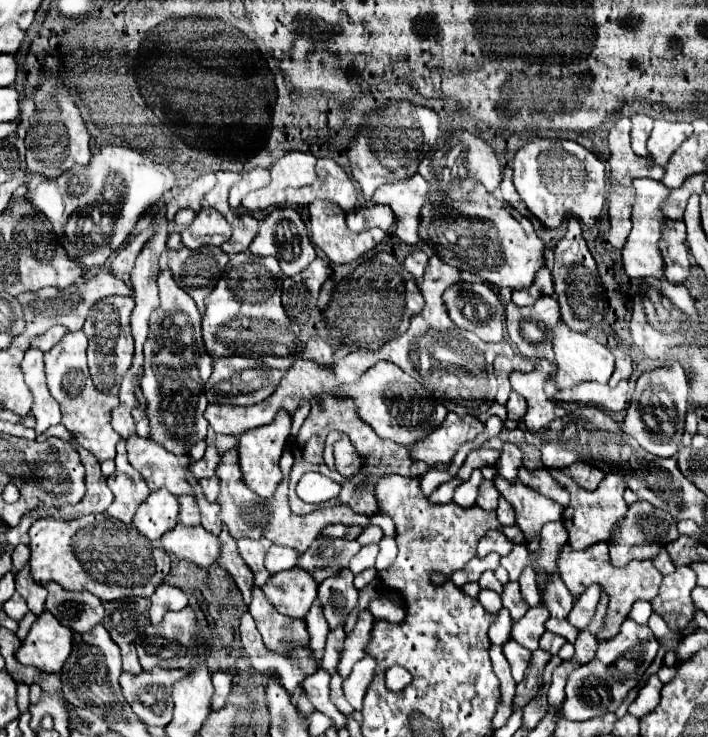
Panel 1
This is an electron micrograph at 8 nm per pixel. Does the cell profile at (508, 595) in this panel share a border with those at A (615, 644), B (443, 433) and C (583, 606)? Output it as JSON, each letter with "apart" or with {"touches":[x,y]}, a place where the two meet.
{"A":"apart","B":"apart","C":"apart"}

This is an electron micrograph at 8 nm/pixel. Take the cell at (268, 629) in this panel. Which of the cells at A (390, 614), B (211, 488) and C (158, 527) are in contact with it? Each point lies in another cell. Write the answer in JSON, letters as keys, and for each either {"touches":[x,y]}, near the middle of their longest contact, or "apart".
{"A":"apart","B":"apart","C":"apart"}

